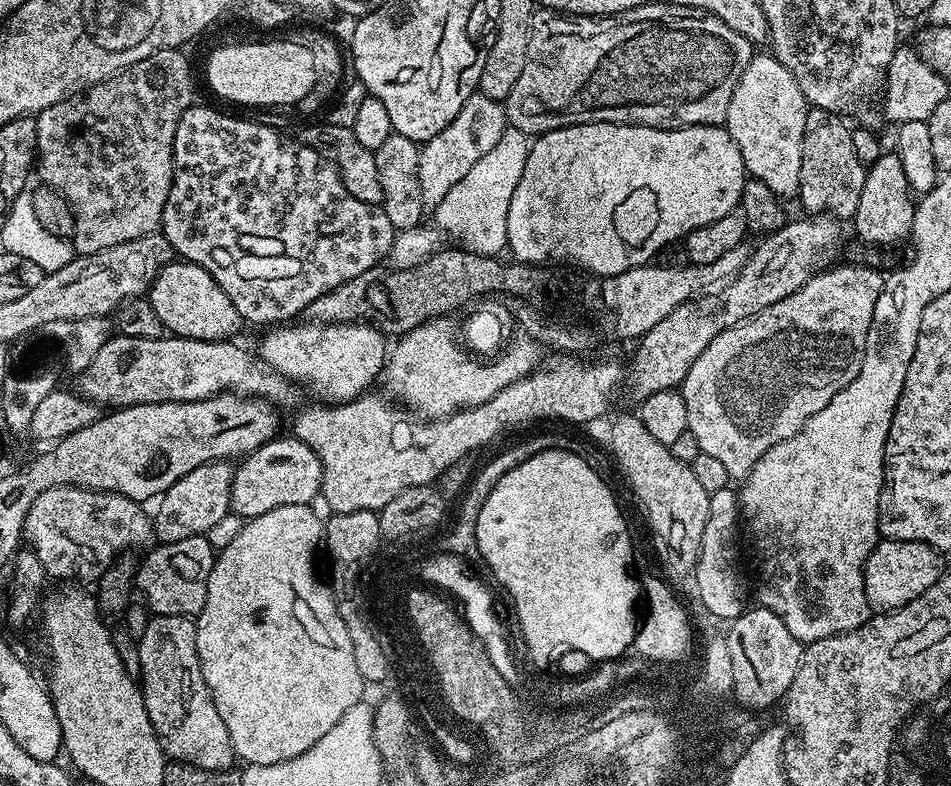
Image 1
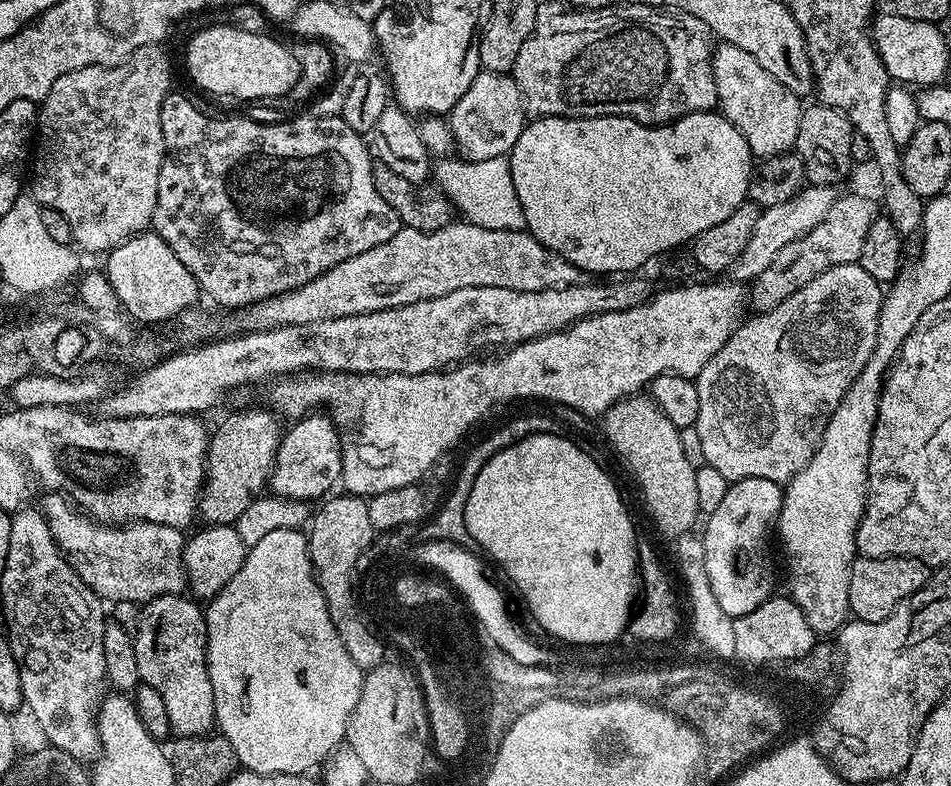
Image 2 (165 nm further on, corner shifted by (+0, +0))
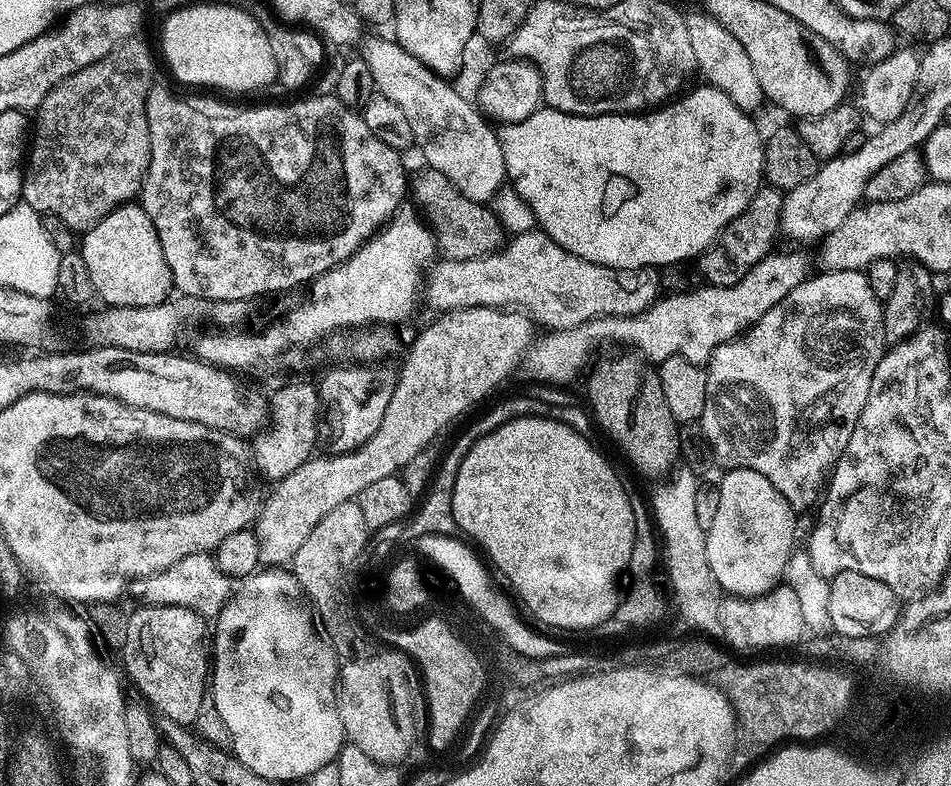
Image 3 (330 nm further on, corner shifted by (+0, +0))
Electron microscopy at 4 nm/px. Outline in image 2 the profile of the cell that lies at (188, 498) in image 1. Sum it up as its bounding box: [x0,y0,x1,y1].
[198,408,282,525]

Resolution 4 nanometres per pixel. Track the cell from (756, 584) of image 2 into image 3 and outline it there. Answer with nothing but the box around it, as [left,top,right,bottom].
[706,468,797,597]

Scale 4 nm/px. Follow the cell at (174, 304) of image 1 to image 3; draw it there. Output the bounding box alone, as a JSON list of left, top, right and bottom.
[78,202,173,308]

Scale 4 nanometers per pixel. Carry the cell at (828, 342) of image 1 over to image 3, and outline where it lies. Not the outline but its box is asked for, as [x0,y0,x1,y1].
[699,270,886,514]

